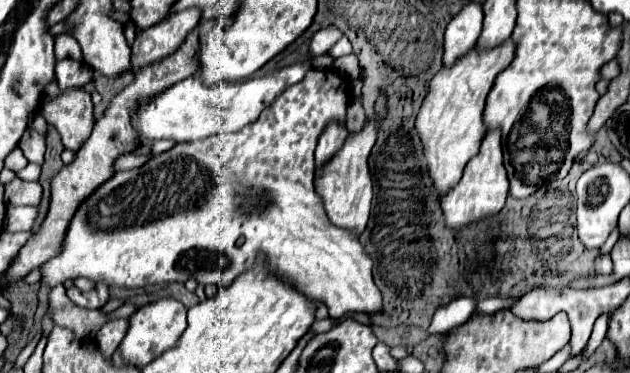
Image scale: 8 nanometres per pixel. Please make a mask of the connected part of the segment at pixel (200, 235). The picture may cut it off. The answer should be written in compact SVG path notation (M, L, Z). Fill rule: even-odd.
M310 70L306 74L306 78L294 86L290 86L286 92L282 92L276 102L272 106L268 106L260 118L252 124L252 126L246 126L242 128L240 132L234 132L234 134L216 134L216 136L210 136L210 138L204 138L204 140L196 140L196 142L182 142L182 144L176 144L172 150L164 152L164 154L158 154L154 156L150 162L146 162L142 168L134 168L134 170L126 170L126 172L118 172L114 178L110 178L108 182L104 182L90 198L86 198L80 208L76 210L72 222L70 222L70 228L66 232L66 240L62 246L62 254L54 256L52 260L48 260L44 266L42 266L42 282L46 282L50 288L56 286L56 284L62 284L66 280L72 280L72 278L78 278L78 276L84 276L84 278L90 278L92 282L100 282L100 280L106 280L110 286L126 286L126 288L140 288L140 286L148 286L148 284L166 284L166 282L186 282L186 280L196 280L198 284L206 286L206 284L216 284L216 286L228 286L234 282L234 278L238 274L242 274L248 266L254 264L254 258L256 258L256 252L262 250L270 264L286 278L290 280L294 286L298 286L300 292L312 296L312 298L318 298L322 300L326 306L328 306L328 312L330 312L330 318L334 320L342 320L344 316L350 316L350 314L380 314L382 312L382 294L380 290L376 288L374 280L372 280L372 260L370 256L364 252L364 248L360 246L358 242L358 236L348 232L348 230L342 230L342 228L336 228L330 224L324 208L322 208L322 200L318 198L316 190L314 190L314 148L316 148L316 140L318 136L322 134L324 126L334 120L334 118L340 118L342 122L346 120L346 108L348 108L348 82L346 86L342 86L344 80L338 72L334 70Z

